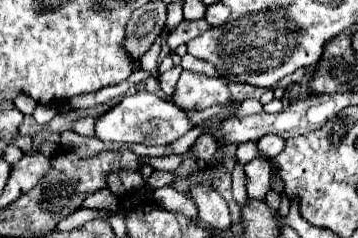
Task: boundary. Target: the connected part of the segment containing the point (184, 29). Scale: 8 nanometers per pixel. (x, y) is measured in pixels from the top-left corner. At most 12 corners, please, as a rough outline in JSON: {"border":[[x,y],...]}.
{"border":[[205,19],[181,21],[167,37],[175,51],[179,45],[211,29]]}

